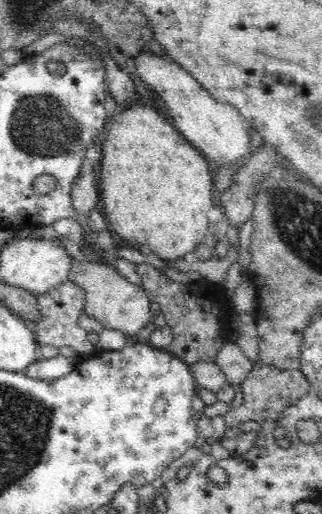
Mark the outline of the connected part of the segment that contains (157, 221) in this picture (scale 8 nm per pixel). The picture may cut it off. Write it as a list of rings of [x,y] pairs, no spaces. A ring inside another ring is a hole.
[[[153,106],[126,109],[122,115],[112,119],[108,129],[104,147],[101,148],[104,157],[102,171],[99,171],[99,191],[111,231],[118,233],[137,249],[141,245],[148,245],[154,255],[166,261],[192,253],[210,229],[206,213],[214,203],[206,159],[194,147],[190,147]]]

